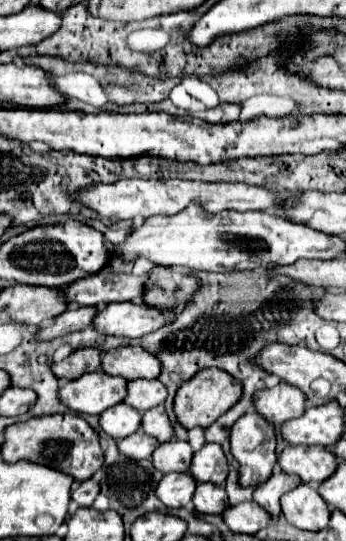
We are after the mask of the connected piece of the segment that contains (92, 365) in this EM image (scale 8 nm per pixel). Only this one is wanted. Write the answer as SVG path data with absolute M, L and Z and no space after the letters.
M86 347L74 351L70 357L66 357L60 363L52 365L52 371L60 379L78 379L88 371L100 371L102 369L102 351L98 347Z

